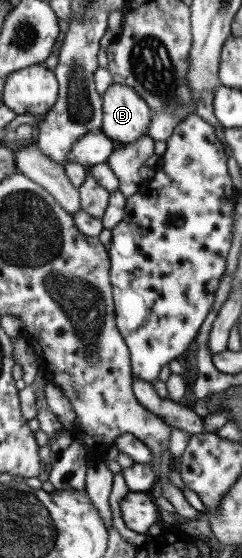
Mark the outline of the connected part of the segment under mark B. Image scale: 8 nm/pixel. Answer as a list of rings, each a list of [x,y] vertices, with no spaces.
[[[112,83],[100,98],[100,129],[109,139],[126,144],[146,135],[146,127],[152,112],[131,87]]]

